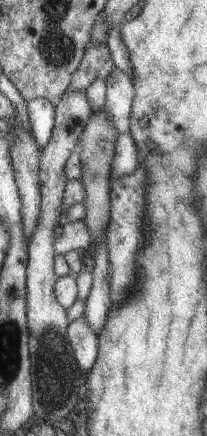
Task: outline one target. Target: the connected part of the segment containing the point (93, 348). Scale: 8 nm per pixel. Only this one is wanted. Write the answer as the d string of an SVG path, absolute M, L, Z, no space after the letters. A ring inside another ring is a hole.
M80 316L70 321L66 327L66 339L74 350L74 358L79 369L87 373L87 369L95 361L98 350L96 333L87 325L86 319Z

